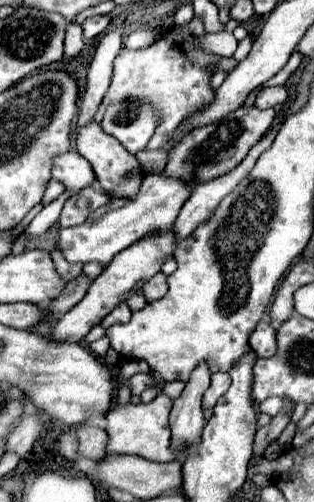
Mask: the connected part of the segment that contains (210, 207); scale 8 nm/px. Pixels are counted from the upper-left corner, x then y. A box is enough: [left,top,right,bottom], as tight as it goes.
[173,122,281,240]

